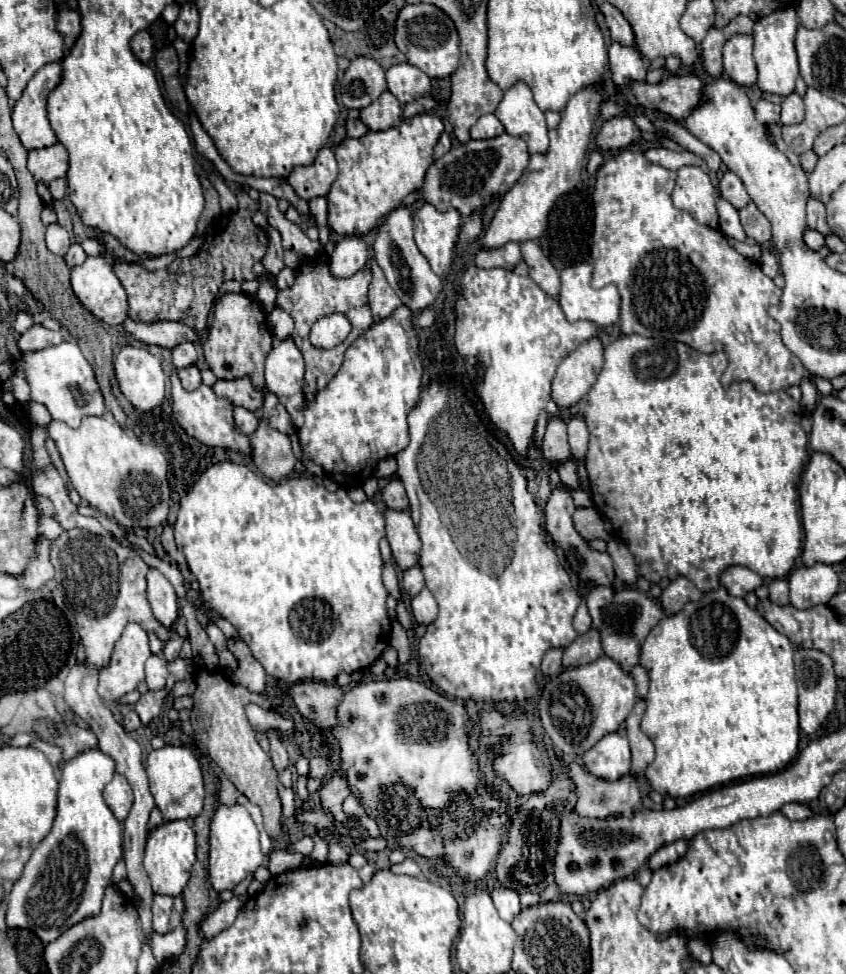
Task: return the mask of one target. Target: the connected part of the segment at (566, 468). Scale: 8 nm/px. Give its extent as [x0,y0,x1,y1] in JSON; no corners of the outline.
[557,460,581,488]

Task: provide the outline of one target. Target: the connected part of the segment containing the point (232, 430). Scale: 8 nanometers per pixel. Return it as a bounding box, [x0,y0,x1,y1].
[171,374,251,454]

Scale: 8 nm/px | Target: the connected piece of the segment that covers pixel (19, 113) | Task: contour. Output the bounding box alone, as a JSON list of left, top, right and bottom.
[13,62,61,150]

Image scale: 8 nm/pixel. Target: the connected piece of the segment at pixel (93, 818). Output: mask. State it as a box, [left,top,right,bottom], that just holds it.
[7,750,123,942]

